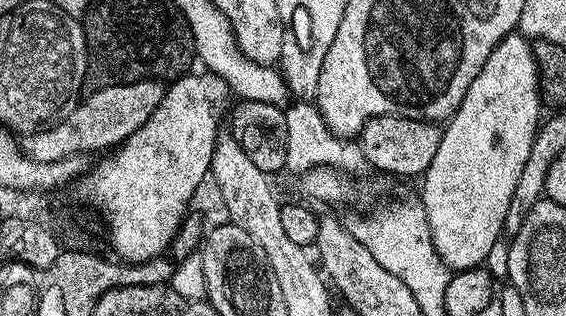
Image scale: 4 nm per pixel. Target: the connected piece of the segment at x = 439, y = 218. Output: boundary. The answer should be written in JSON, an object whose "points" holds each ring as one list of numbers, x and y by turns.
{"points":[[512,34,500,42,489,58,485,58,481,74,473,78,469,90,465,90,465,98,461,98,459,109,446,121,437,154,433,154,433,162,429,162,421,177,421,199,429,218,433,246,452,270,480,267,489,250,500,243,502,236,499,235,504,235,509,202,513,202,517,182,521,182,521,170,525,170,525,162,529,162,529,150,533,150,541,123,539,71,531,46,532,41,528,37]]}

